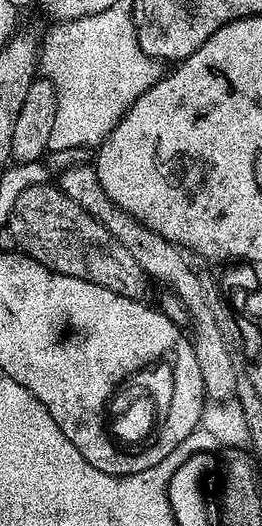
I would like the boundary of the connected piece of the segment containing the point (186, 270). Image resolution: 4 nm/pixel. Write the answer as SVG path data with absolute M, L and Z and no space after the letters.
M92 163L81 164L78 168L65 168L61 177L55 180L56 187L61 189L75 206L83 206L91 218L95 218L107 231L111 238L116 238L121 245L131 253L131 258L139 262L141 269L150 279L157 279L166 284L172 295L178 296L183 306L189 312L189 320L193 324L191 339L195 350L195 362L199 362L199 374L203 374L205 395L210 401L224 402L234 399L235 390L234 366L231 357L227 354L223 334L219 334L219 322L215 322L215 314L211 314L211 306L205 301L205 291L200 275L189 265L190 257L174 241L155 234L155 230L144 228L140 222L127 210L115 206L111 198L107 198L107 190L103 190L103 182L99 182L99 174Z

